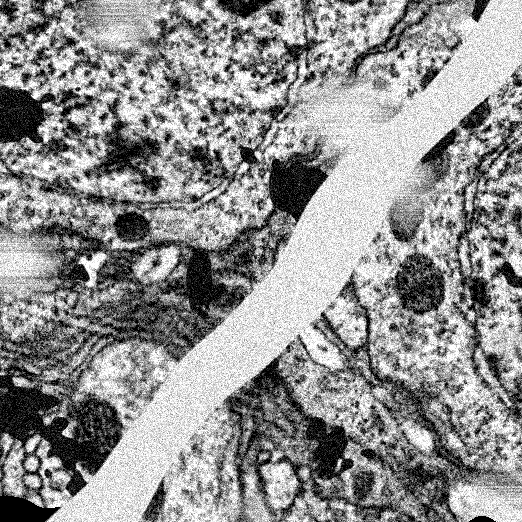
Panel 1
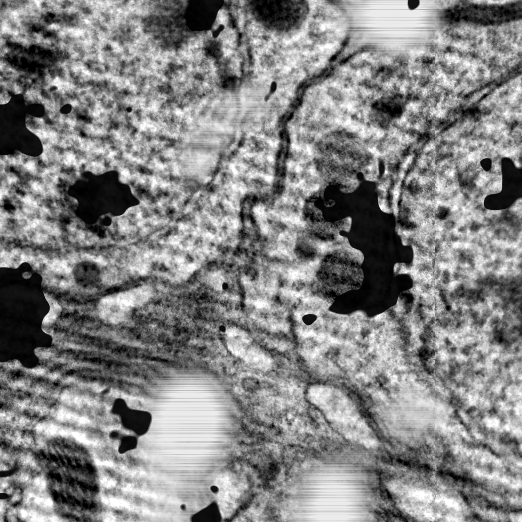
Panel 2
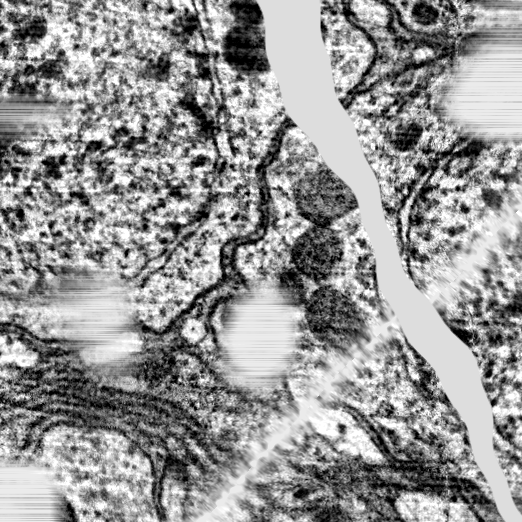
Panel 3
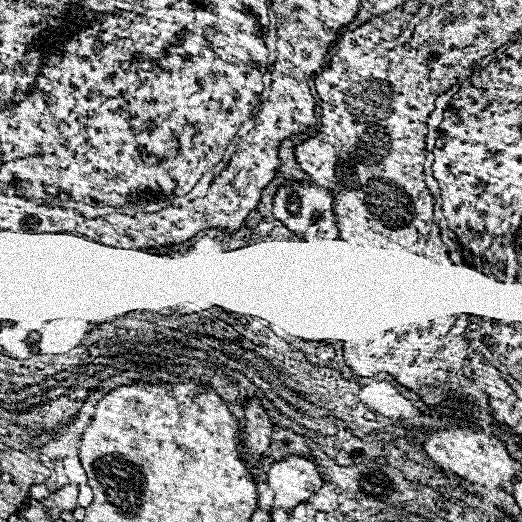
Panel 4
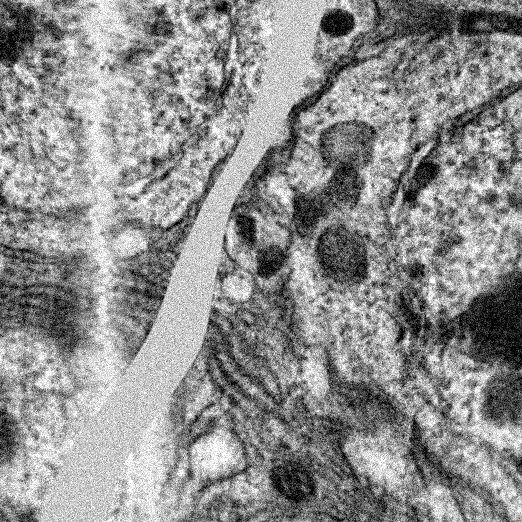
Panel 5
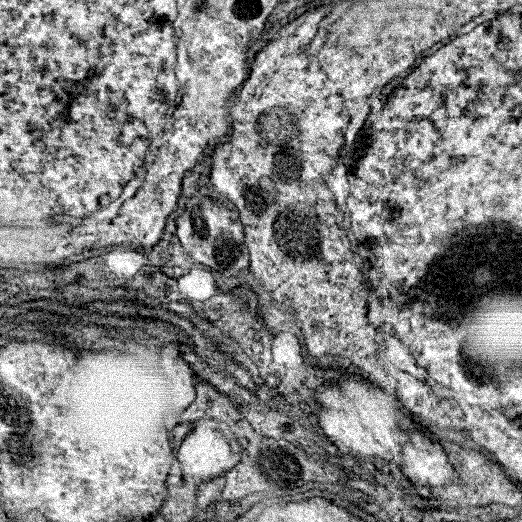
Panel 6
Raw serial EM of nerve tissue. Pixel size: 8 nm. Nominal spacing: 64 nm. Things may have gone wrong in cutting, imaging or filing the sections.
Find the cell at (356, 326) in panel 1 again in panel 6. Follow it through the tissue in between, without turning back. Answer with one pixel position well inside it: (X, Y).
(211, 233)

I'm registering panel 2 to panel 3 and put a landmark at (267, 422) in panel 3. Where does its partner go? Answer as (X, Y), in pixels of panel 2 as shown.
(282, 371)

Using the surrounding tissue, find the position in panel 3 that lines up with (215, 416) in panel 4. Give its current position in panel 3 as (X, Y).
(140, 461)

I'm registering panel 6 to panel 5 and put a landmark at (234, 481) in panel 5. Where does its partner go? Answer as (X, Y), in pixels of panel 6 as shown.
(226, 480)

